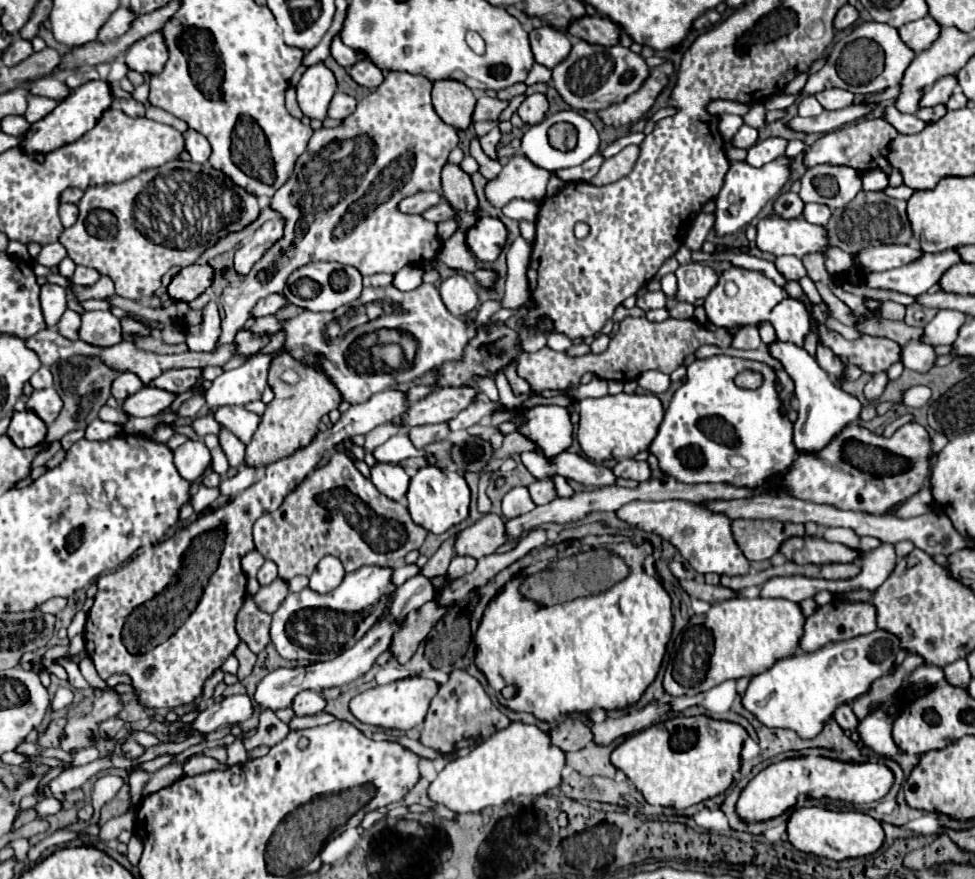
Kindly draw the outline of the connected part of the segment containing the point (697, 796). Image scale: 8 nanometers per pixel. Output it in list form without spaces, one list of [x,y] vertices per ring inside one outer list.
[[[681,716],[657,722],[627,736],[611,752],[611,762],[621,770],[649,804],[689,808],[723,794],[739,770],[741,746],[747,738],[743,726],[709,716]]]

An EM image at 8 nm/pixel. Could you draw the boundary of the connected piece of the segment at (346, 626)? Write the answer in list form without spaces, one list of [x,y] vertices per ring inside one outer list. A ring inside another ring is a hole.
[[[361,566],[361,570],[345,574],[343,582],[329,594],[317,594],[311,588],[299,594],[291,592],[273,614],[271,642],[287,660],[325,662],[351,648],[367,630],[387,612],[397,586],[393,584],[393,568]]]

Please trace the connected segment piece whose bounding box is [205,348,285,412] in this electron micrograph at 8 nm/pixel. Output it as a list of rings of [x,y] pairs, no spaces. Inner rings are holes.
[[[285,348],[273,354],[255,354],[243,366],[223,372],[219,378],[215,378],[205,394],[209,412],[225,404],[249,404],[253,400],[261,400],[261,394],[267,386],[269,362],[281,352],[285,352]]]

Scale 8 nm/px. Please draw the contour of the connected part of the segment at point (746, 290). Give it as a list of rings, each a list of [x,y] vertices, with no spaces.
[[[731,266],[721,272],[717,286],[709,292],[703,306],[705,306],[707,318],[715,326],[723,326],[723,328],[737,328],[737,326],[747,326],[747,324],[759,326],[761,322],[769,318],[771,308],[783,298],[785,298],[785,290],[777,286],[773,280],[769,280],[763,272]]]

